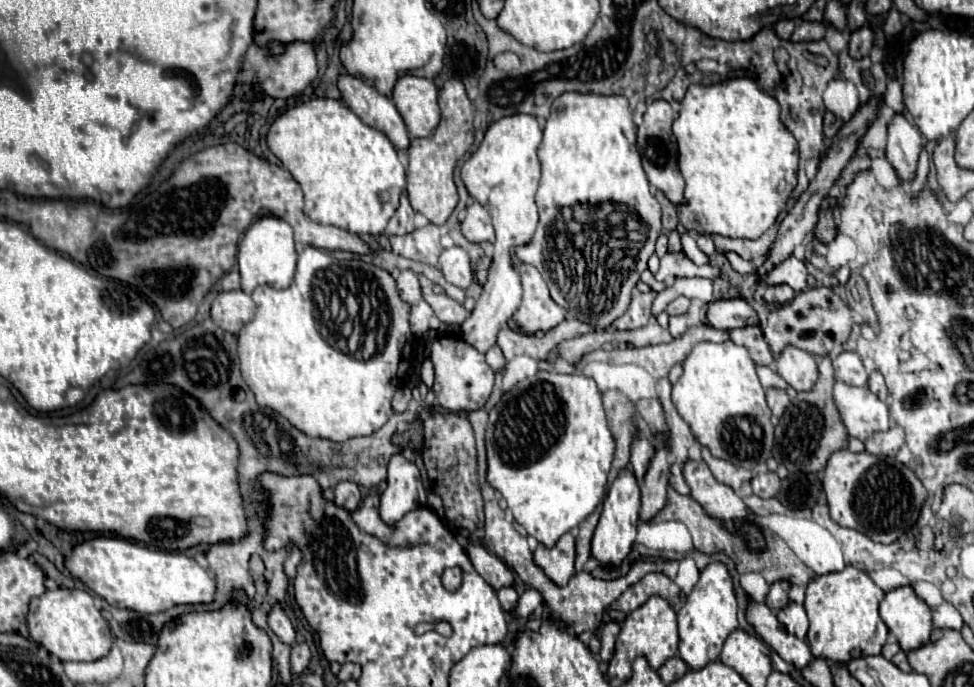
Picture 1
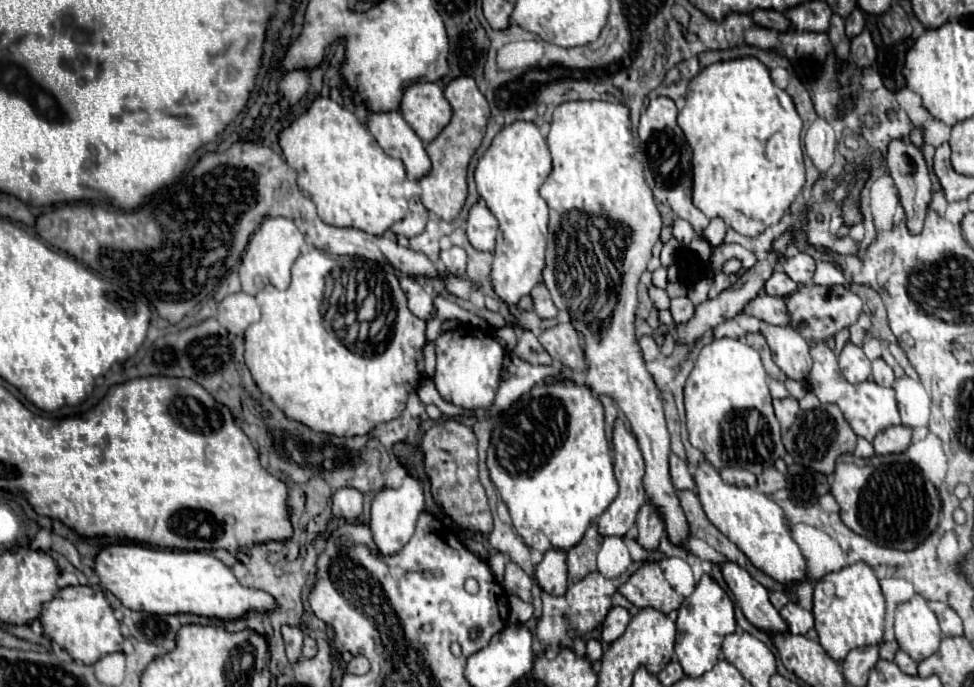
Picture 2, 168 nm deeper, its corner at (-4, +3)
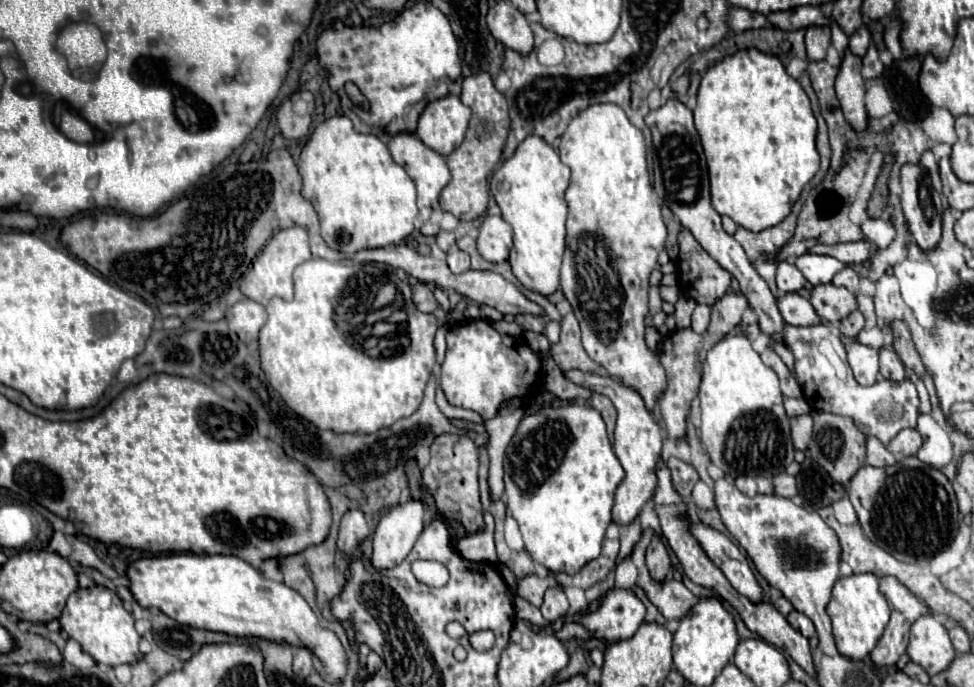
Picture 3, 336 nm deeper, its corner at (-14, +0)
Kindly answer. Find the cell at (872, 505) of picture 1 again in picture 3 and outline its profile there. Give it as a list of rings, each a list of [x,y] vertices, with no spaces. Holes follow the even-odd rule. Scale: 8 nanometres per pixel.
[[[904,457],[896,465],[882,469],[864,465],[850,479],[848,497],[858,513],[864,535],[884,551],[892,553],[898,561],[914,563],[920,559],[930,559],[942,549],[946,549],[958,533],[958,503],[952,483],[942,471],[932,469],[932,465],[924,465],[918,457]]]

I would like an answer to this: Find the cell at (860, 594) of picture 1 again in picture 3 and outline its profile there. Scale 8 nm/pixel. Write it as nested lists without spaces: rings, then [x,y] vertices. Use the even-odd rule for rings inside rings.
[[[872,573],[840,577],[832,589],[832,597],[826,613],[832,621],[832,633],[840,655],[848,659],[864,659],[876,647],[890,619],[890,609],[884,595],[878,589],[878,577]]]

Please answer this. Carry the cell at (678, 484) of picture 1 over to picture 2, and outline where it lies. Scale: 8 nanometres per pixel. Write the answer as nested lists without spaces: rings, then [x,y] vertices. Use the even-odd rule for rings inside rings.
[[[670,454],[670,476],[672,476],[672,484],[678,490],[694,490],[694,480],[688,470],[688,464],[676,454]]]

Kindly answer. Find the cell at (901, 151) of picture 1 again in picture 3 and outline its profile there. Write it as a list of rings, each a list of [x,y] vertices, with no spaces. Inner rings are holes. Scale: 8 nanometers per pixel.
[[[904,165],[900,173],[900,185],[902,185],[902,193],[900,193],[902,209],[914,241],[924,251],[936,249],[942,237],[942,213],[944,213],[942,195],[932,187],[930,177],[922,165]]]

